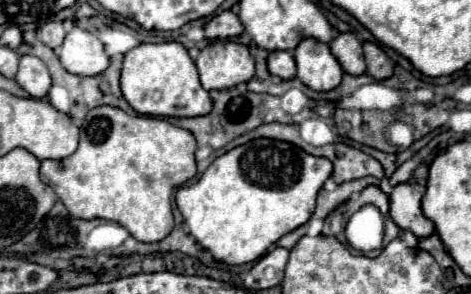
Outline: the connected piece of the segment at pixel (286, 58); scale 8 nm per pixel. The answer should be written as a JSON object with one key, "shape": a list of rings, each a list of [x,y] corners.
{"shape":[[[285,50],[271,52],[271,54],[269,54],[269,60],[267,60],[267,68],[269,68],[269,72],[271,72],[273,76],[279,76],[279,78],[283,78],[283,80],[293,78],[295,72],[297,72],[293,54],[291,54],[291,52],[285,52]]]}

